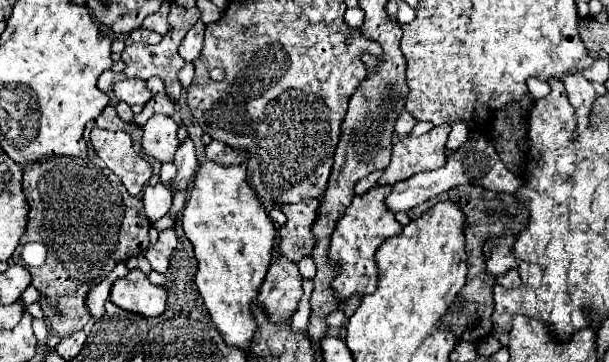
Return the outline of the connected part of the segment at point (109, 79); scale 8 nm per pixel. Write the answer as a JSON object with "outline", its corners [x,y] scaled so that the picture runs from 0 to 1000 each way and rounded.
{"outline":[[[186,193],[169,199],[169,204],[163,210],[163,227],[159,227],[163,249],[169,249],[169,254],[176,254],[176,260],[182,265],[182,243],[186,243],[186,227],[189,227],[192,215],[199,215],[199,204],[189,204]]]}

